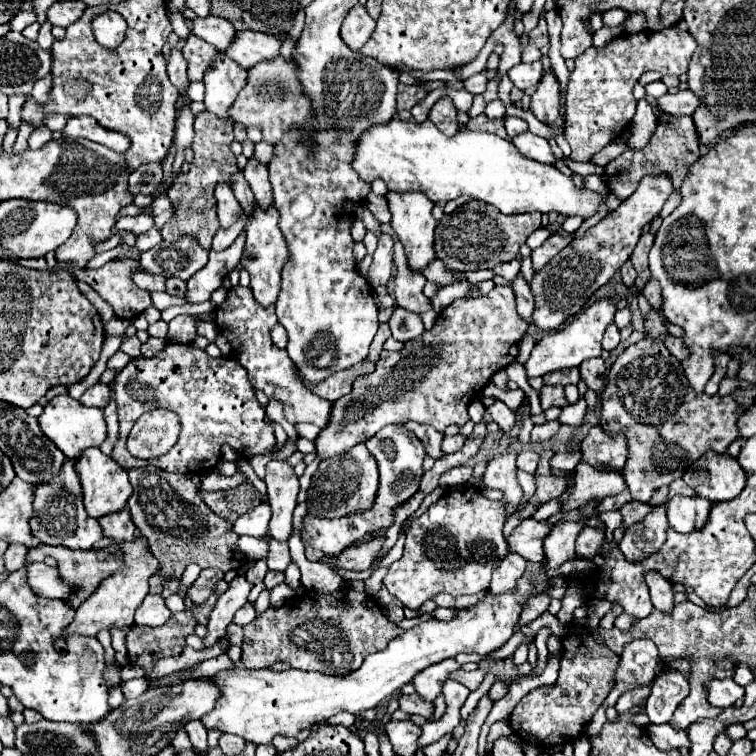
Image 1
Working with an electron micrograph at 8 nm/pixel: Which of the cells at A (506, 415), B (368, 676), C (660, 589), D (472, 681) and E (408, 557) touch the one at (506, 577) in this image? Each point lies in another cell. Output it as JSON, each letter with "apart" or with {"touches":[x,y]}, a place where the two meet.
{"A":"apart","B":{"touches":[506,590]},"C":"apart","D":"apart","E":{"touches":[494,570]}}

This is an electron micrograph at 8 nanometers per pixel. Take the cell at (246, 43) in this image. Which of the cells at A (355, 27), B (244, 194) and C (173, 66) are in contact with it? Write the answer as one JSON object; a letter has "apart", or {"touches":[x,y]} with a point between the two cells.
{"A":"apart","B":"apart","C":"apart"}

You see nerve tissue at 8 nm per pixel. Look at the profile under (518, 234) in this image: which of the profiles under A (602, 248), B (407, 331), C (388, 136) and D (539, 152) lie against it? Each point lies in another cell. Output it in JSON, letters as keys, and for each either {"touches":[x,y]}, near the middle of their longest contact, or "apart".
{"A":"apart","B":"apart","C":{"touches":[500,211]},"D":"apart"}

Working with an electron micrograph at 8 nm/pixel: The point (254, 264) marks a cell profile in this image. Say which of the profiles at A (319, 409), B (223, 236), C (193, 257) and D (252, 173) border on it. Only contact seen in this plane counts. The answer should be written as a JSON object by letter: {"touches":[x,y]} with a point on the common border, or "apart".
{"A":{"touches":[258,301]},"B":{"touches":[246,224]},"C":"apart","D":{"touches":[262,206]}}

